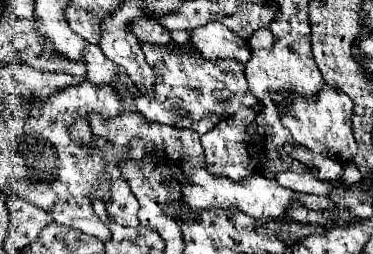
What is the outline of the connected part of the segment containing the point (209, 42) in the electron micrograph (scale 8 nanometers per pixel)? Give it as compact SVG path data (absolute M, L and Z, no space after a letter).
M208 23L192 31L192 45L206 55L206 59L236 59L248 63L252 49L246 39L240 39L236 33L220 23Z

